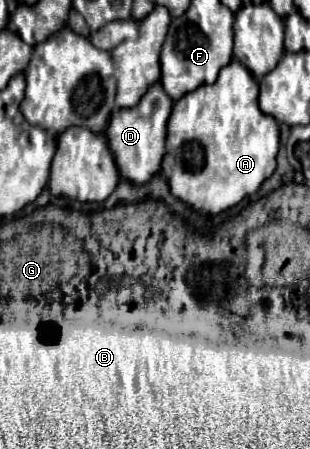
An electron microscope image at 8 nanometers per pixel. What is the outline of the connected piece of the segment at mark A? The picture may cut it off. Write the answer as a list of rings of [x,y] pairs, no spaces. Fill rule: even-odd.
[[[232,60],[220,70],[214,84],[202,84],[202,88],[188,92],[174,104],[168,120],[168,154],[162,160],[162,173],[176,198],[200,212],[220,214],[254,194],[272,176],[278,146],[278,122],[258,108],[258,82],[244,64]],[[190,140],[200,142],[200,150],[204,150],[202,172],[186,172],[174,158],[176,150]]]

